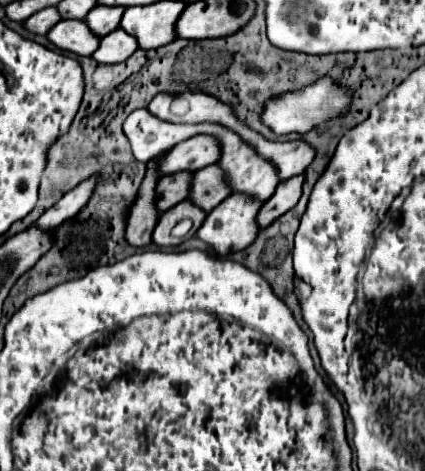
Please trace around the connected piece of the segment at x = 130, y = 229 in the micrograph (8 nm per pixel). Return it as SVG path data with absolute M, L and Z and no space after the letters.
M157 158L147 164L145 180L139 188L137 200L127 218L125 238L135 248L145 248L151 244L151 234L153 234L157 216L159 216L159 212L155 208L155 184L159 180L155 168L157 168Z

